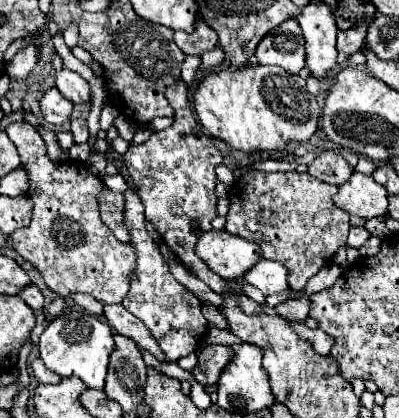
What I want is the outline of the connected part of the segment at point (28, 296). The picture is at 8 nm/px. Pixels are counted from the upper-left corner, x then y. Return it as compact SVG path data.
M26 285L26 287L18 293L18 297L20 297L26 305L30 305L34 311L38 311L38 309L44 307L44 297L42 297L42 293L40 293L40 289L38 289L36 285Z

